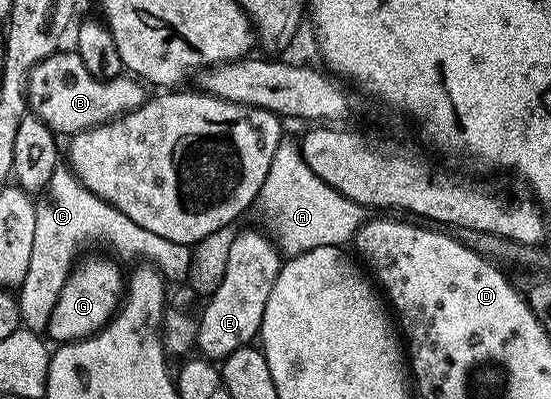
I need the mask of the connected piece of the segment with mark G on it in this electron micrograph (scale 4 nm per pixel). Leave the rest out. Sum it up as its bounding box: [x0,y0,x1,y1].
[45,257,124,343]

